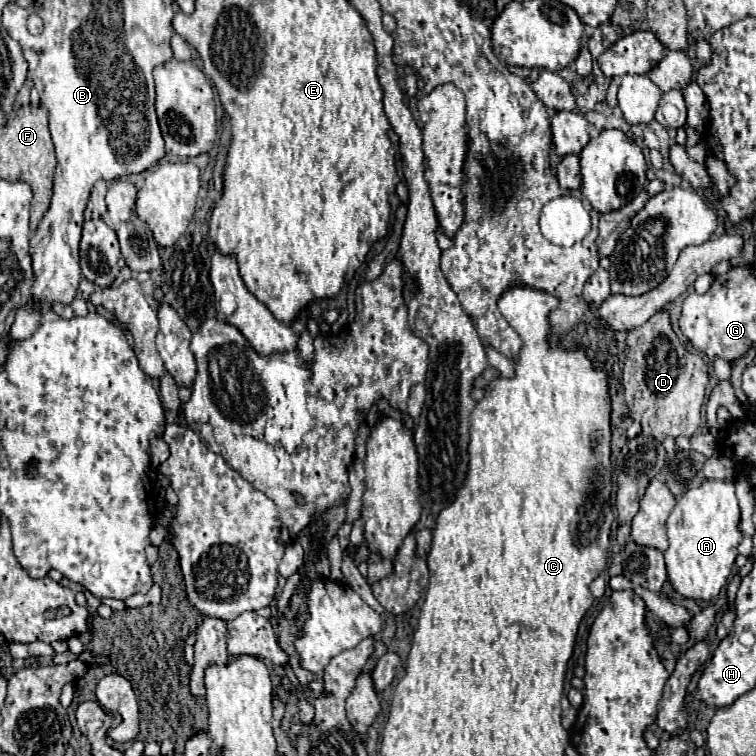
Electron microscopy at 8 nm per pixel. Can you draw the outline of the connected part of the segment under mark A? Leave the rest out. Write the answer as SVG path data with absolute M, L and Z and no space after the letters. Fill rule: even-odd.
M706 480L700 488L688 490L676 500L676 506L666 522L670 548L664 552L664 558L668 580L680 596L704 602L718 598L720 590L730 580L732 566L738 556L736 546L744 538L738 530L738 522L740 508L734 482Z

